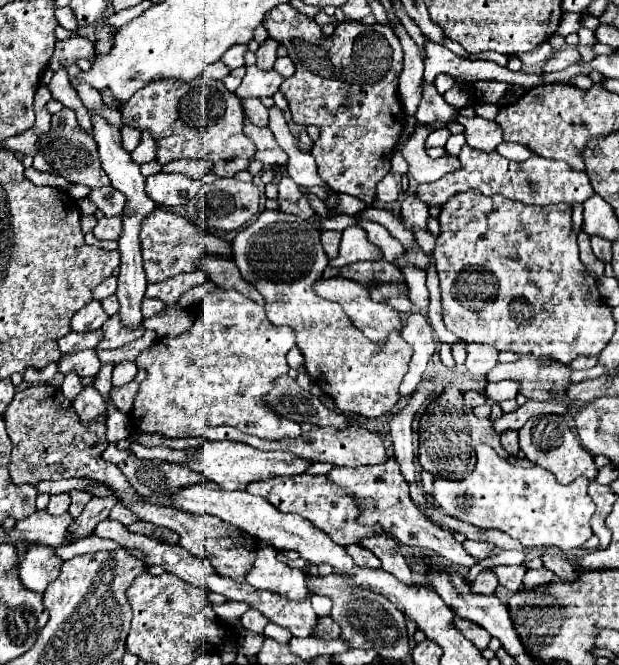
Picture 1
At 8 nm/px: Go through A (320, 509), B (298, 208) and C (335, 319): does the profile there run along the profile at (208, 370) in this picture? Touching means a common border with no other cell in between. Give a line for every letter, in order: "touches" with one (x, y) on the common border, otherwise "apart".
A: apart
B: apart
C: touches (281, 325)

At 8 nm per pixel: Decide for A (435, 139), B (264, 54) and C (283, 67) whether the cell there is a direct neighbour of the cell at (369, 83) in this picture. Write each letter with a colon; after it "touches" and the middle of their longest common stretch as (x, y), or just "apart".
A: apart
B: touches (275, 39)
C: touches (294, 67)

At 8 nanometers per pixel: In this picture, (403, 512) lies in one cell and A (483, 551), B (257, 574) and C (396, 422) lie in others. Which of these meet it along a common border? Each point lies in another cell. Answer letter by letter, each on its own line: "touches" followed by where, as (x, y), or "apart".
A: touches (467, 553)
B: apart
C: touches (400, 468)

